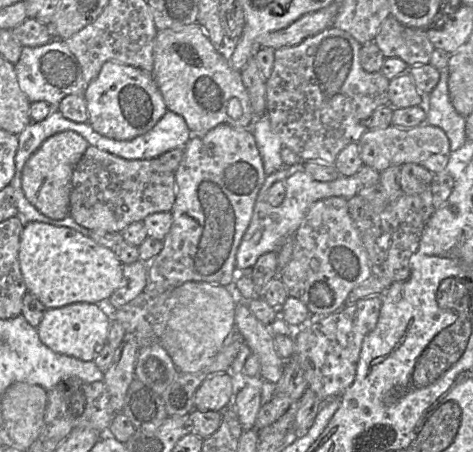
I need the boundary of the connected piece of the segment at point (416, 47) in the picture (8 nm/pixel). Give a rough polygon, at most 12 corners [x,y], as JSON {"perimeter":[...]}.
{"perimeter":[[393,16],[374,43],[409,68],[428,64],[435,49],[426,29]]}

